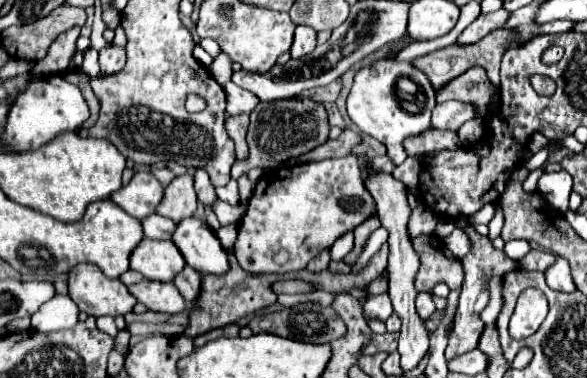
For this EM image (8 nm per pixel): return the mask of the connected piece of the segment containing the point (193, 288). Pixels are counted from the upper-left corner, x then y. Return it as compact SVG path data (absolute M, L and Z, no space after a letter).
M184 266L184 270L180 274L176 274L176 278L174 278L174 286L182 294L182 298L188 302L194 302L198 298L200 282L202 282L202 276L196 270L192 270L190 266Z

